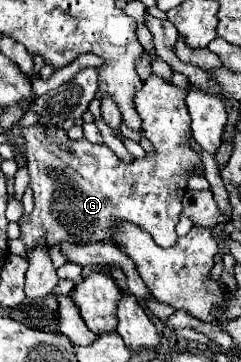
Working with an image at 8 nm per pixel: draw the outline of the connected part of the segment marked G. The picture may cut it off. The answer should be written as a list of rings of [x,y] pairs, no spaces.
[[[152,74],[142,90],[136,94],[136,110],[144,120],[144,134],[154,144],[154,154],[148,154],[144,160],[134,160],[132,164],[124,164],[116,158],[116,154],[108,146],[88,144],[88,140],[70,140],[66,130],[62,128],[44,128],[44,126],[26,126],[22,128],[24,146],[26,146],[26,162],[30,174],[30,186],[34,190],[34,210],[28,220],[18,220],[20,238],[26,246],[26,258],[34,250],[36,240],[44,240],[44,244],[96,244],[96,242],[112,242],[110,228],[116,222],[132,222],[138,228],[146,230],[158,246],[174,246],[176,244],[176,224],[182,212],[182,198],[186,192],[186,182],[190,178],[190,168],[200,166],[200,156],[188,148],[188,132],[190,132],[190,116],[186,108],[186,92],[174,84],[166,84],[160,76]]]

